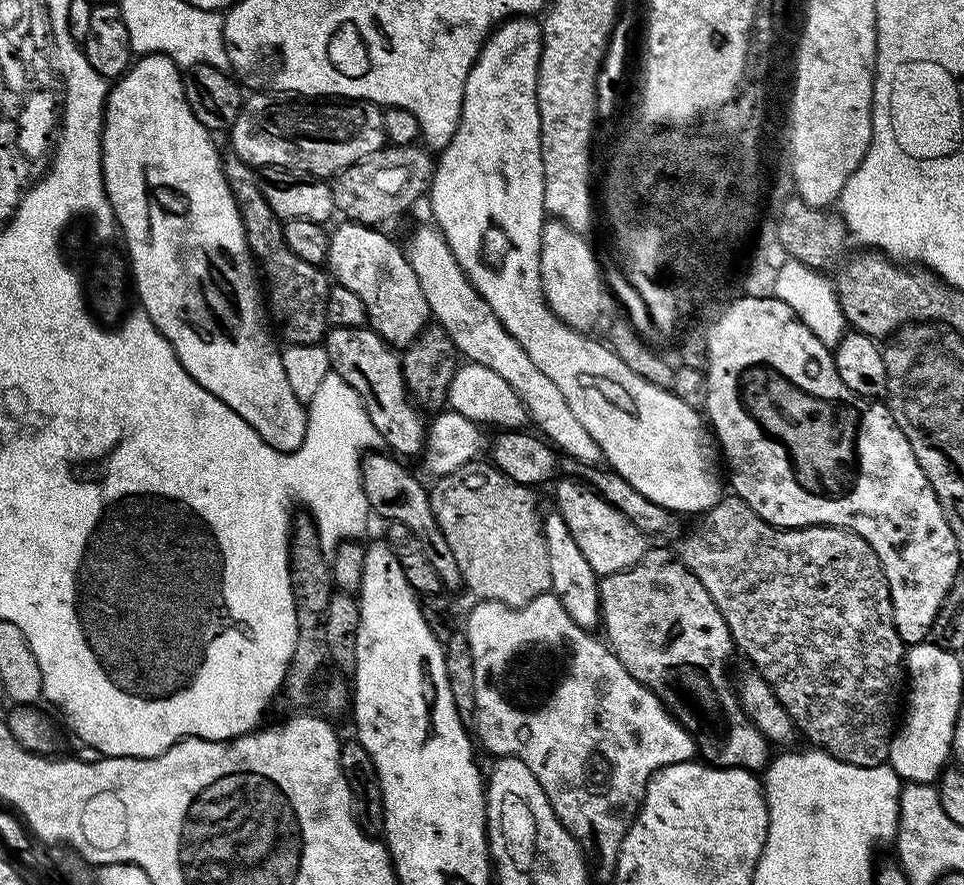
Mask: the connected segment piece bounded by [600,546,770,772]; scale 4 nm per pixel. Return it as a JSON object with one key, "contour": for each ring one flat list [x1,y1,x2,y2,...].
{"contour":[[649,547,642,559,634,566,622,570,618,574,600,577,600,614,602,632,605,632,603,635,606,637,606,643,618,658,618,662,622,662,622,666,626,666,626,670,630,670,630,674,634,678,638,678,638,682,642,682,642,686,651,690,663,702,668,713,696,739,696,750,702,757,703,763,710,764,713,768,744,768,748,772,756,772,769,763,770,751,768,752,768,748,770,749,770,741,748,719,744,707,740,705,740,697,734,687,734,680,728,677,728,663,732,660,734,645,730,630,726,626,726,618,722,618,718,606,714,606,714,598,710,598,710,594,706,594,706,586,702,586,702,582,698,582,698,578,694,578,691,570,669,549,668,552,664,548]]}

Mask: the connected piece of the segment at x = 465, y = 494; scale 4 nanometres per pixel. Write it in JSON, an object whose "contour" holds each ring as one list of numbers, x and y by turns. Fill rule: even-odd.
{"contour":[[484,458,474,459,466,466,458,466,458,470,439,477,433,484,436,485,431,485,428,497,430,498,430,506,434,510,434,518,442,530,442,534,446,534,446,542,450,542,450,554,454,554,454,562,460,571,463,587,465,589,468,587,476,595,475,599,477,601,493,600,494,602,502,602,511,608,521,608,529,604,534,598,551,593,550,561,546,558,546,538,544,537,542,512,536,509,536,496,532,493,535,491,529,485,519,484,510,478,506,478,506,474,502,474,502,470,498,470,491,462]]}

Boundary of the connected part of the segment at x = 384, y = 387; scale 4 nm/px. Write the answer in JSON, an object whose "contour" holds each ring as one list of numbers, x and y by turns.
{"contour":[[367,326,332,328,322,343,332,363,332,371,339,374,362,398,370,422,374,422,374,430,378,430,381,441,385,445,389,444,393,448,389,449,397,457,419,457,424,451,426,420,422,418,421,409,409,399,397,349,391,348,378,333]]}

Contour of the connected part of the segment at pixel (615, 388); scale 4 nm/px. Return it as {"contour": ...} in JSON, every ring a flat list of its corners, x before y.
{"contour":[[521,14,504,21,503,24,499,24,490,33,487,42,482,46,476,64,466,78,466,90,462,98,462,114,458,122,458,130,454,130,454,138,450,138,450,142,439,153,440,160,438,156,434,164,432,187,430,189,432,216,434,218,432,220,444,235,450,250,453,251,454,258,457,259,458,266,468,276,469,282,473,284,478,294,490,304,490,309,494,310,498,321,517,340,518,346,530,356,536,367,542,370,543,374,546,374,546,377,550,378,555,386,558,386,558,390,562,390,562,398,566,398,566,403,570,406,570,410,574,410,578,422,582,422,586,434,590,434,590,438,594,438,594,442,598,442,600,455,606,461,607,467,614,469,618,474,622,474,622,478,626,482,630,482,630,486,634,486,634,490,638,490,638,494,646,494,646,498,650,498,650,502,654,502,658,506,668,508,677,514,685,514,684,512,703,514,722,498,722,491,720,492,722,468,721,465,720,468,716,465,718,452,714,447,713,437,711,435,704,436,706,424,701,413,697,409,688,406,672,390,654,386,654,382,646,382,646,378,638,378,638,374,634,374,634,370,630,370,630,366,626,366,626,362,622,362,622,358,618,358,618,354,614,354,607,343,600,341,599,344,598,341,591,340,591,335,571,328,569,324,559,320,552,313,547,302,544,301,542,278,540,277,540,239,542,238,546,213,544,211,544,171,542,170,542,146,540,145,540,115,538,114,538,94,536,93,536,75,538,74,538,62,542,54,540,26,541,21,539,19,529,18,527,15]]}

